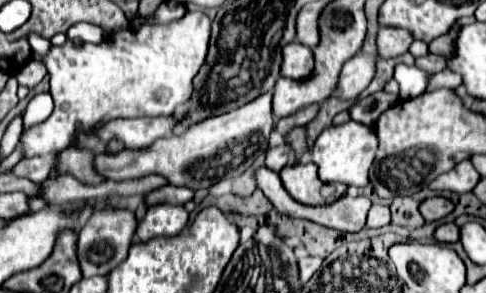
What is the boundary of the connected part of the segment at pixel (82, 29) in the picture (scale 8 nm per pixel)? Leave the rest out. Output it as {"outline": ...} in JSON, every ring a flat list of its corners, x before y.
{"outline":[[79,22,67,30,67,38,69,40,81,40,81,42,101,42,105,38,105,32,95,24]]}

